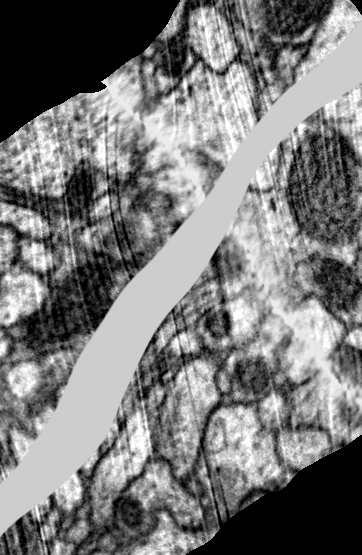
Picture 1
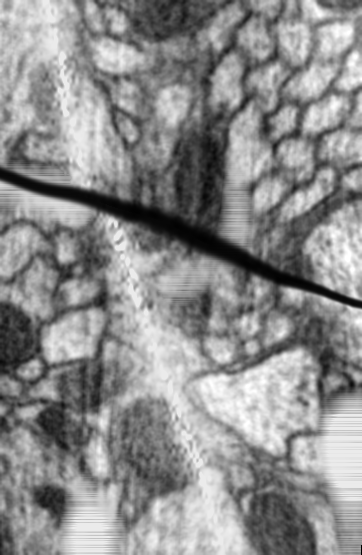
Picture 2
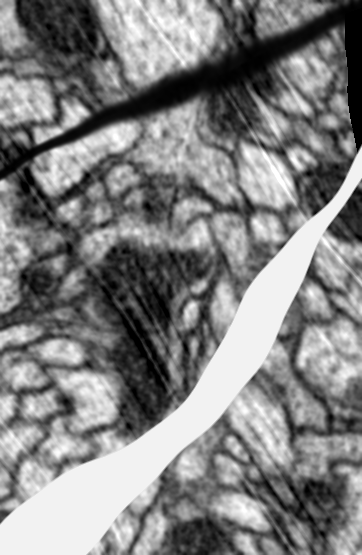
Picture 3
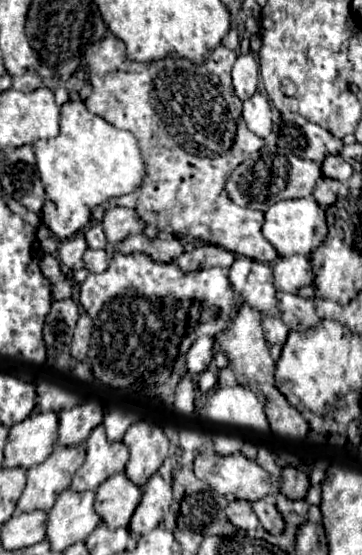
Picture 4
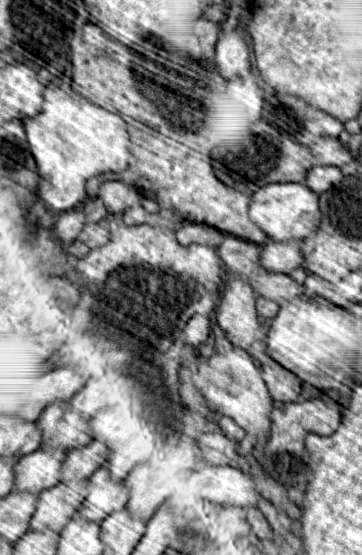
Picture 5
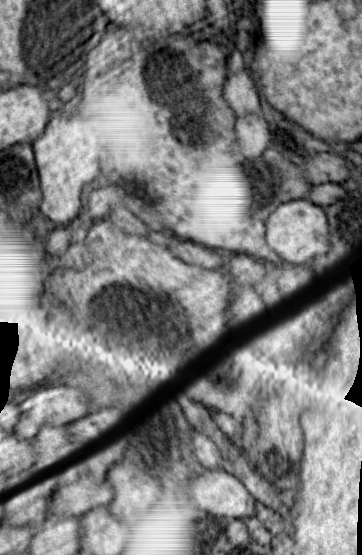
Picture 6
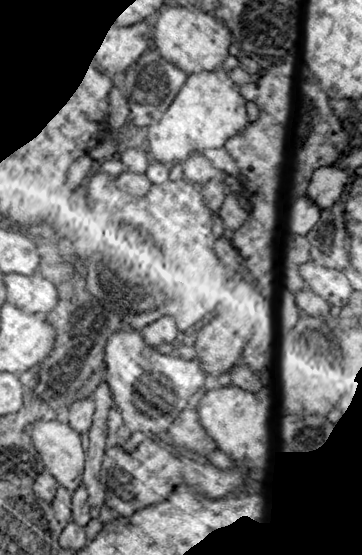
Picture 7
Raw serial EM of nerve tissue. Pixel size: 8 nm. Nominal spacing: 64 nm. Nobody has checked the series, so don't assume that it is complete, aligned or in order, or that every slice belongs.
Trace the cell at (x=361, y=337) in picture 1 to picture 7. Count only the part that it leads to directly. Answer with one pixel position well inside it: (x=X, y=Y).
(x=310, y=303)

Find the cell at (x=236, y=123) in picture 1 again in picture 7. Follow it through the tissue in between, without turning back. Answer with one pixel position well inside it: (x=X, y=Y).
(x=208, y=109)

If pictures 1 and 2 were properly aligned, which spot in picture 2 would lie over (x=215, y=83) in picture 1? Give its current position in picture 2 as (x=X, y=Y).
(x=286, y=426)

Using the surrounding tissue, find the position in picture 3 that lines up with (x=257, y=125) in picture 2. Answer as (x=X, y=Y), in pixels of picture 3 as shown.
(x=82, y=407)

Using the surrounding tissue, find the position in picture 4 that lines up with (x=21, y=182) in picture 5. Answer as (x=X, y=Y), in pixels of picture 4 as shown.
(x=27, y=210)

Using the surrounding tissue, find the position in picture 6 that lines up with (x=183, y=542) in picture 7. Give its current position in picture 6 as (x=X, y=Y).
(x=340, y=464)

